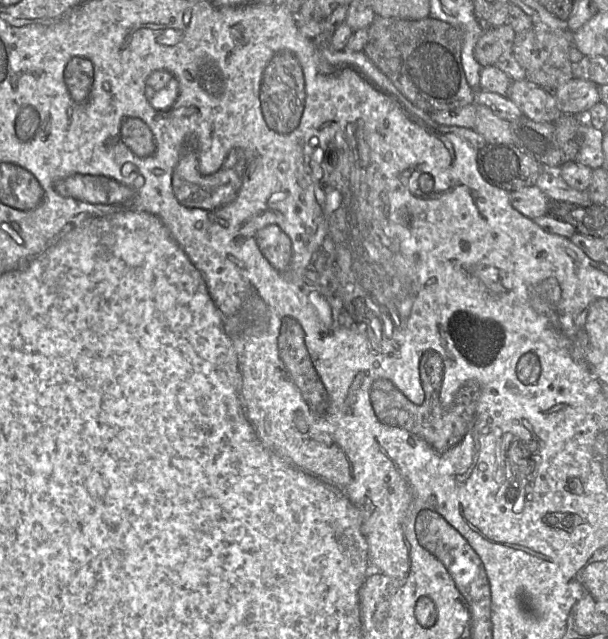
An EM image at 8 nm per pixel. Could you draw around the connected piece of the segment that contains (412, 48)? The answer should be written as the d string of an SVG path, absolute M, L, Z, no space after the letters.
M375 16L362 51L407 100L433 113L474 103L475 91L466 80L461 62L463 45L461 29L435 18L403 20Z

